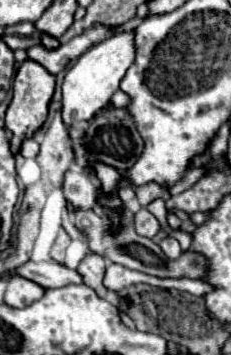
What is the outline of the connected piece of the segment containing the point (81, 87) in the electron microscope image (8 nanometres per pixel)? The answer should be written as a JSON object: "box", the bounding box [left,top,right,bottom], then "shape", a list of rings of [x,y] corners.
{"box":[62,31,136,125],"shape":[[[120,31],[112,37],[104,39],[102,43],[96,43],[90,47],[80,59],[74,63],[74,67],[66,73],[62,83],[62,119],[66,125],[76,121],[86,121],[94,117],[110,97],[118,91],[120,81],[124,79],[126,71],[136,59],[136,47],[134,47],[134,31]]]}

